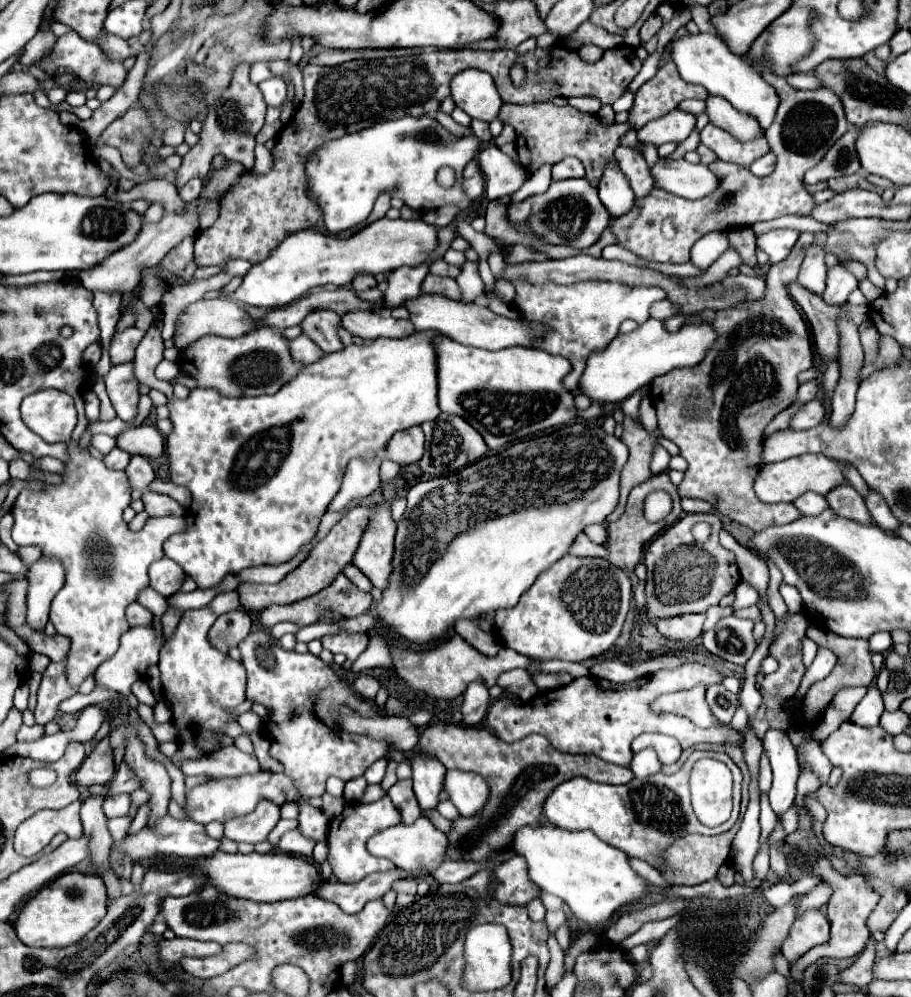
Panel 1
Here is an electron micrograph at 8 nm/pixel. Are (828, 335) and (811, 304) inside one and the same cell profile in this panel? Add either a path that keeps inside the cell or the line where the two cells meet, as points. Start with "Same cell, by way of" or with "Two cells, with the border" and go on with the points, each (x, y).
Same cell, by way of (822, 318)

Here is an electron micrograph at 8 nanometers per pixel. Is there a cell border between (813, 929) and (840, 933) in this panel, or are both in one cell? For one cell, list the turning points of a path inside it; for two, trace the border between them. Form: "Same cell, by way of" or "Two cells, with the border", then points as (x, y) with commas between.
Two cells, with the border (791, 964), (796, 963), (810, 949), (829, 941), (831, 923), (827, 915)

